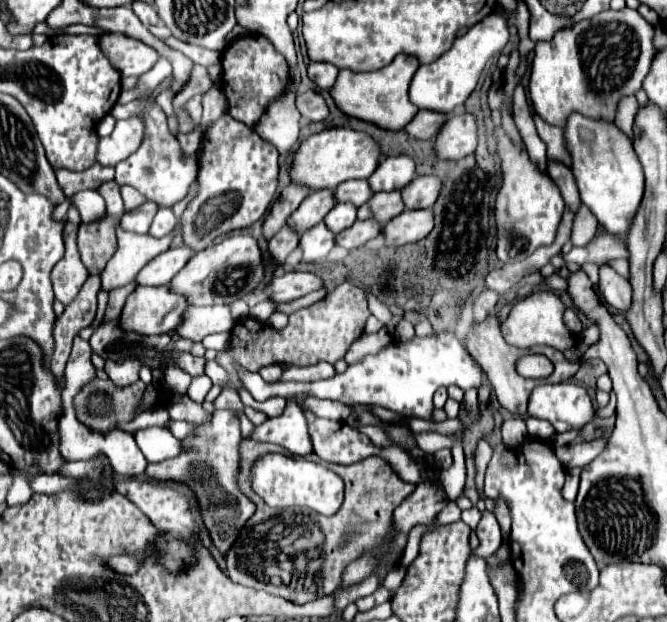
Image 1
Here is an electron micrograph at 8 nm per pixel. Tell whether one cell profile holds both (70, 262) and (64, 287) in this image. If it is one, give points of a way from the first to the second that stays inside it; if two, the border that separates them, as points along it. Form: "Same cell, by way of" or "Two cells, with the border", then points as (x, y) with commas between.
Same cell, by way of (70, 276)

